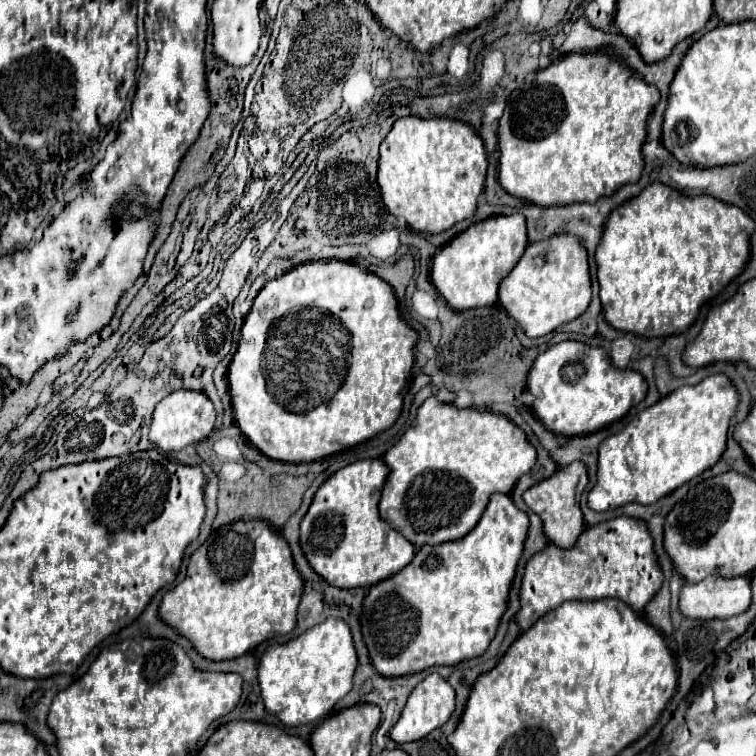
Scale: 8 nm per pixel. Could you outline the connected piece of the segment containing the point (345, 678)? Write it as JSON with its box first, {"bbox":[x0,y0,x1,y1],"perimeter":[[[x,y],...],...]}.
{"bbox":[257,619,357,727],"perimeter":[[[327,619],[295,639],[273,643],[263,653],[257,679],[265,709],[289,727],[313,723],[325,717],[333,705],[351,691],[351,677],[357,667],[357,655],[349,625],[341,619]]]}

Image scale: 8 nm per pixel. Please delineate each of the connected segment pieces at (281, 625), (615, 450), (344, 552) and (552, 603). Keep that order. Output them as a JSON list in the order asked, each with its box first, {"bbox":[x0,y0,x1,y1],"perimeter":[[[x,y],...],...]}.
[{"bbox":[161,519,303,661],"perimeter":[[[261,519],[235,521],[215,529],[209,539],[191,555],[185,579],[161,599],[161,621],[187,637],[201,657],[209,661],[235,659],[267,639],[291,633],[295,629],[303,581],[295,569],[287,541],[279,531],[271,529],[273,527]]]},{"bbox":[589,375,737,511],"perimeter":[[[711,375],[697,385],[675,389],[637,413],[625,429],[599,445],[597,483],[589,491],[589,509],[607,511],[627,503],[651,505],[713,467],[725,449],[727,427],[737,405],[737,389],[731,381],[725,375]]]},{"bbox":[301,459,415,589],"perimeter":[[[363,459],[355,461],[337,473],[333,473],[315,493],[311,507],[307,509],[305,517],[301,519],[301,549],[317,575],[321,575],[327,583],[339,589],[353,589],[353,587],[371,587],[377,581],[399,573],[415,555],[415,547],[401,537],[395,529],[391,529],[377,511],[379,495],[383,491],[383,481],[387,479],[387,465],[381,459]]]},{"bbox":[515,517,661,631],"perimeter":[[[617,517],[593,527],[585,527],[585,531],[579,535],[577,543],[571,549],[561,549],[553,543],[549,543],[543,551],[535,553],[527,567],[525,567],[525,575],[521,581],[521,591],[519,591],[519,601],[521,607],[515,615],[517,625],[521,627],[521,631],[527,631],[539,617],[543,617],[545,611],[555,609],[557,605],[565,603],[565,601],[593,601],[593,599],[603,599],[603,597],[611,597],[611,599],[619,599],[623,603],[627,603],[635,613],[641,613],[641,609],[645,609],[645,605],[649,603],[649,597],[653,597],[653,593],[657,593],[657,587],[661,587],[661,569],[657,569],[657,557],[653,551],[653,539],[649,537],[647,527],[631,517]]]}]

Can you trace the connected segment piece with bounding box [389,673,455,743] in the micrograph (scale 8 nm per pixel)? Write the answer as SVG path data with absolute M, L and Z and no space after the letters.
M431 673L427 675L421 685L417 685L417 689L413 689L413 693L409 695L403 711L401 711L401 717L399 721L393 725L393 729L389 731L389 737L395 741L395 743L407 743L407 741L417 741L425 735L429 735L433 729L441 727L449 715L453 713L455 709L455 691L453 687L443 679L439 677L437 673Z

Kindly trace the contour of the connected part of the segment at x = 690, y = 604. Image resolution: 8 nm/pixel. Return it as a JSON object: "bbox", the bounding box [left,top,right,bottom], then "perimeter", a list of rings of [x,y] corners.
{"bbox":[679,577,751,621],"perimeter":[[[707,577],[697,585],[685,583],[681,587],[679,611],[683,617],[689,617],[689,619],[701,619],[701,621],[725,619],[725,617],[735,617],[737,613],[743,613],[749,607],[749,601],[751,601],[751,585],[747,577],[733,577],[733,581],[725,581],[721,577],[717,579]]]}

